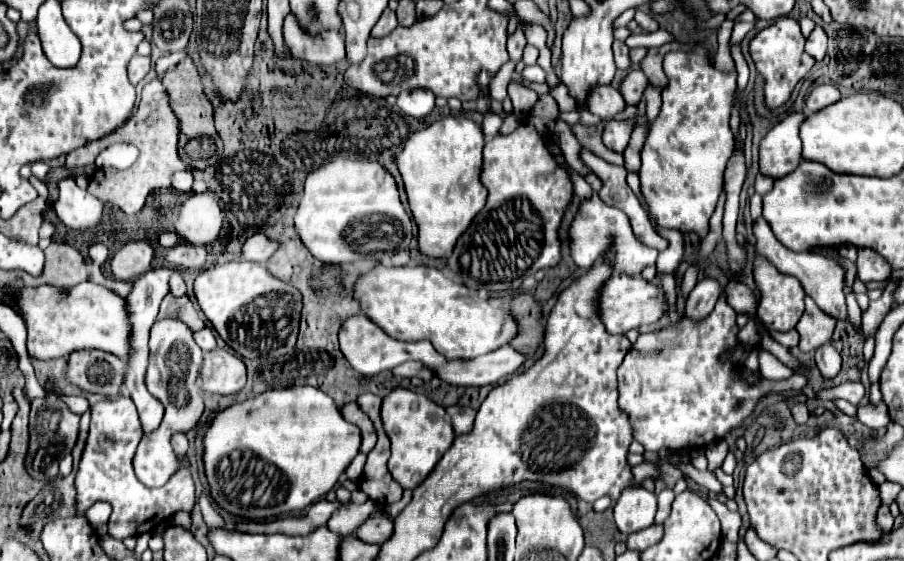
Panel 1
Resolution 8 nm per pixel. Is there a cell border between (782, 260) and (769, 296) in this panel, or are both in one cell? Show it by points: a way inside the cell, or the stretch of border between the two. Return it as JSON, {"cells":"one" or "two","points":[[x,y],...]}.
{"cells":"two","points":[[757,252],[767,257],[768,261],[780,273],[796,277],[802,284],[806,295]]}

